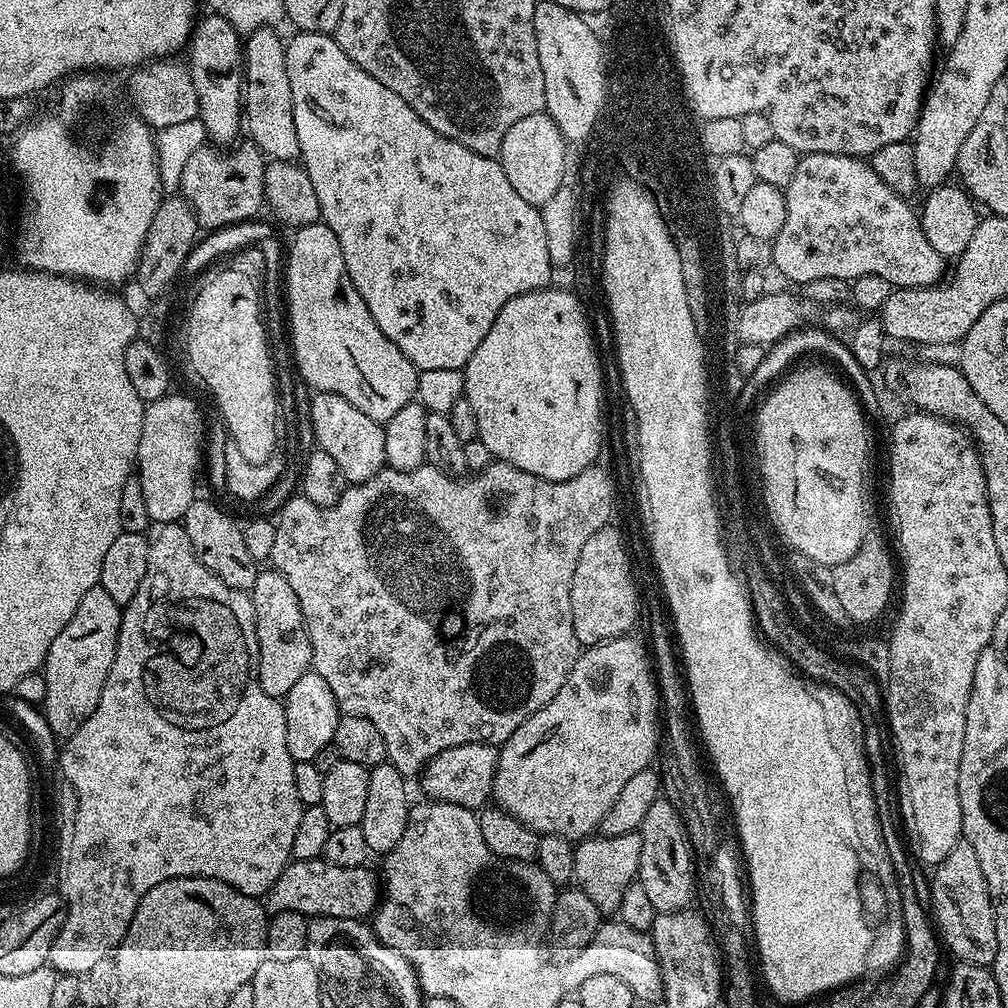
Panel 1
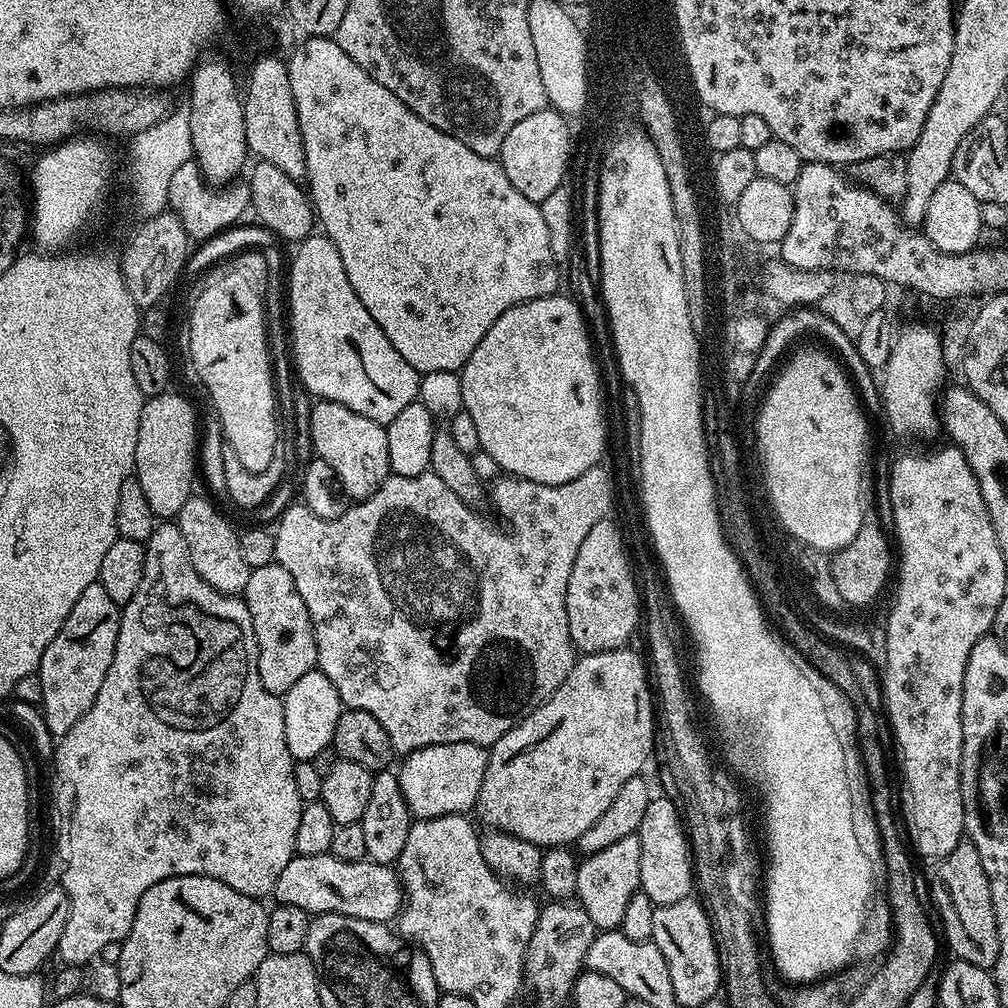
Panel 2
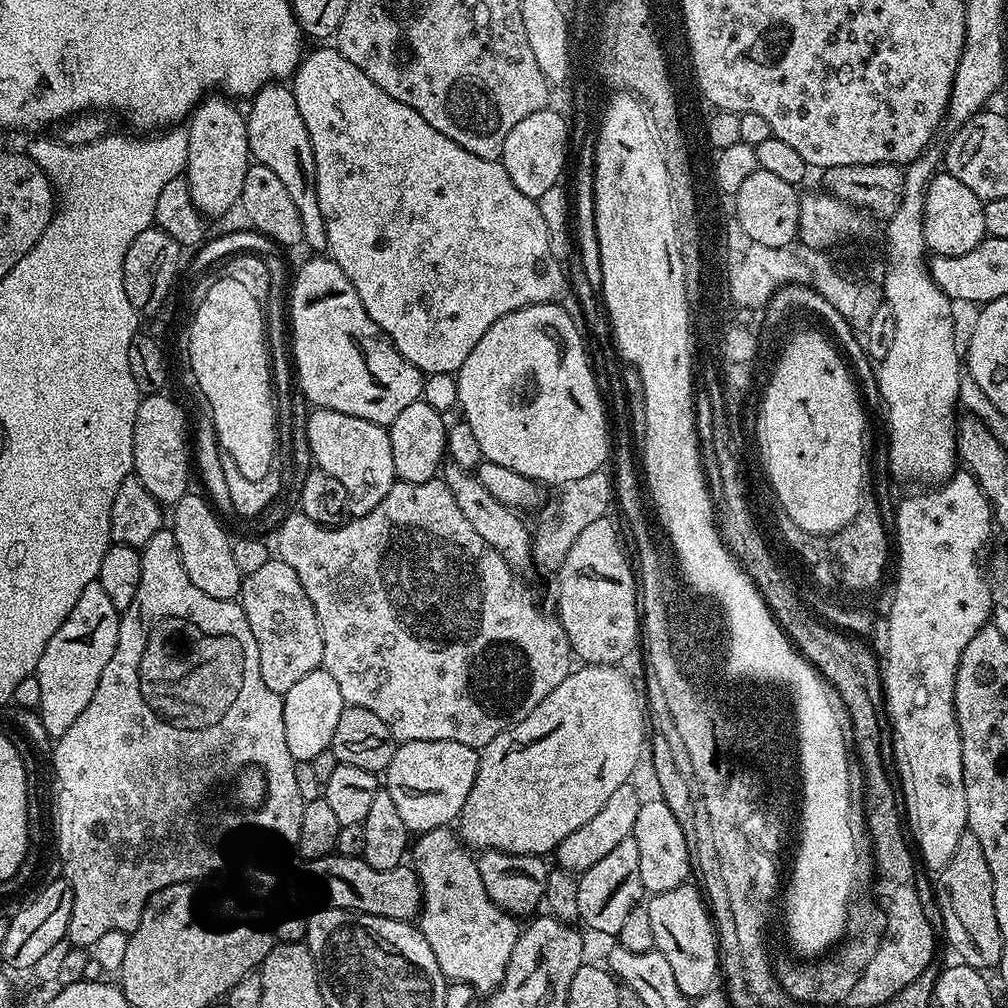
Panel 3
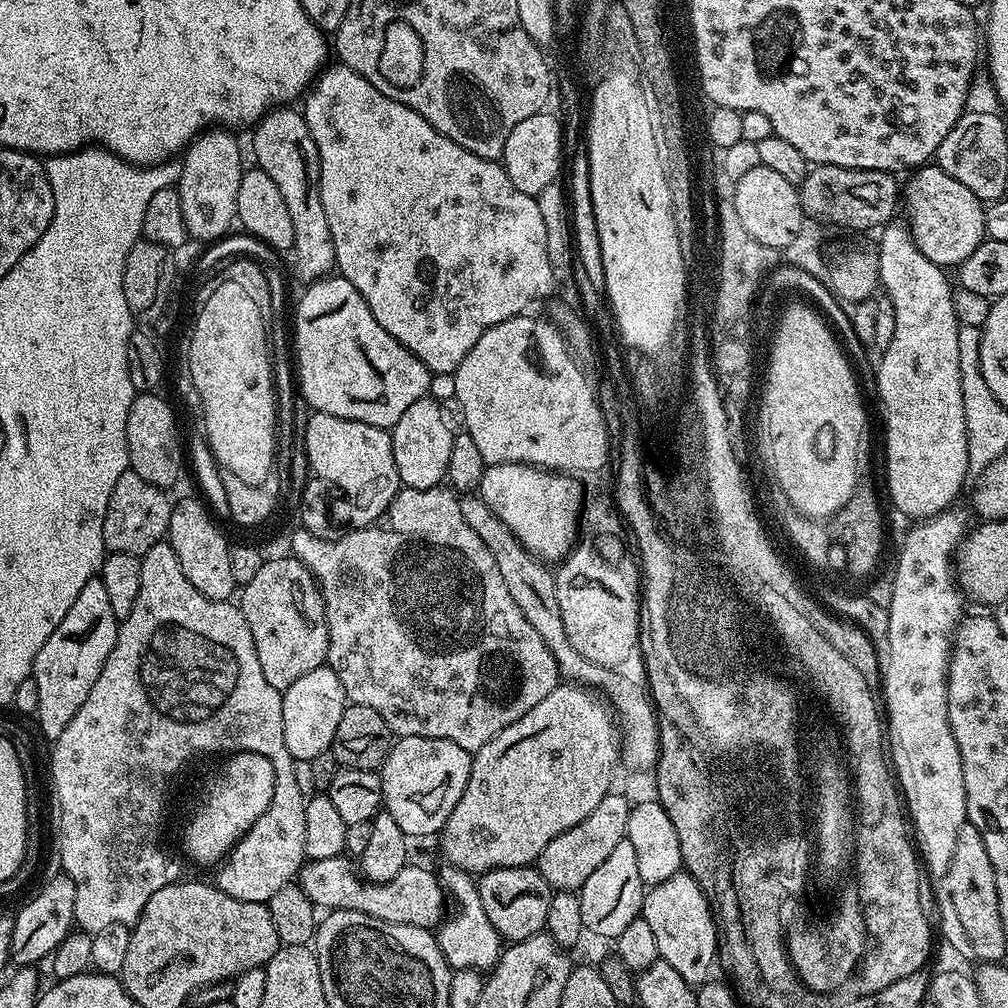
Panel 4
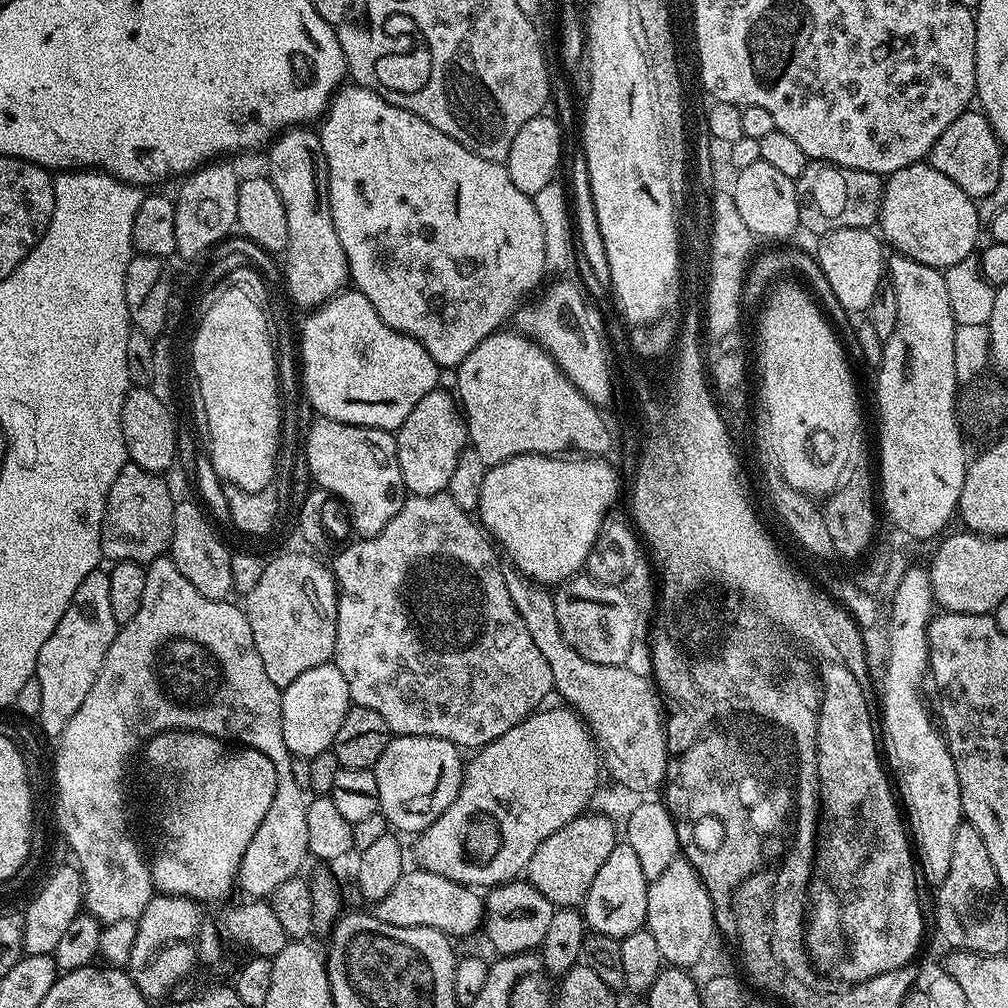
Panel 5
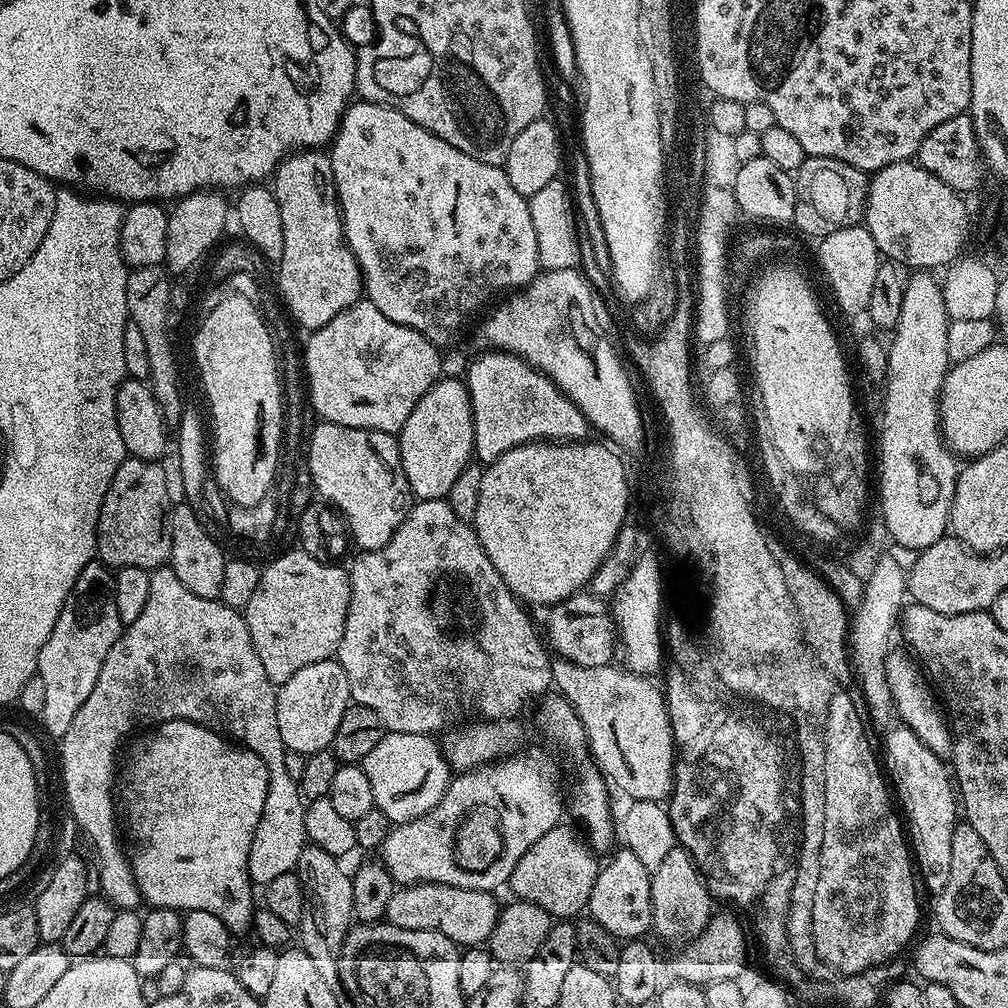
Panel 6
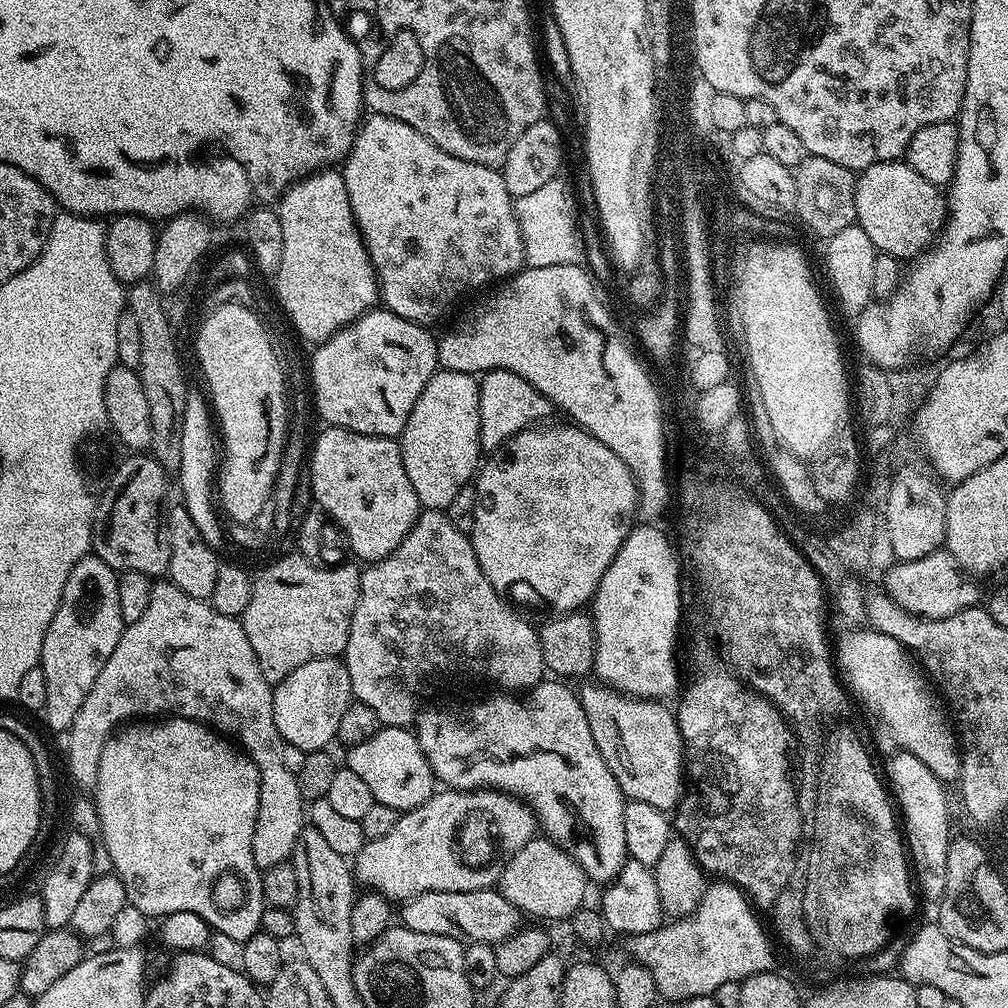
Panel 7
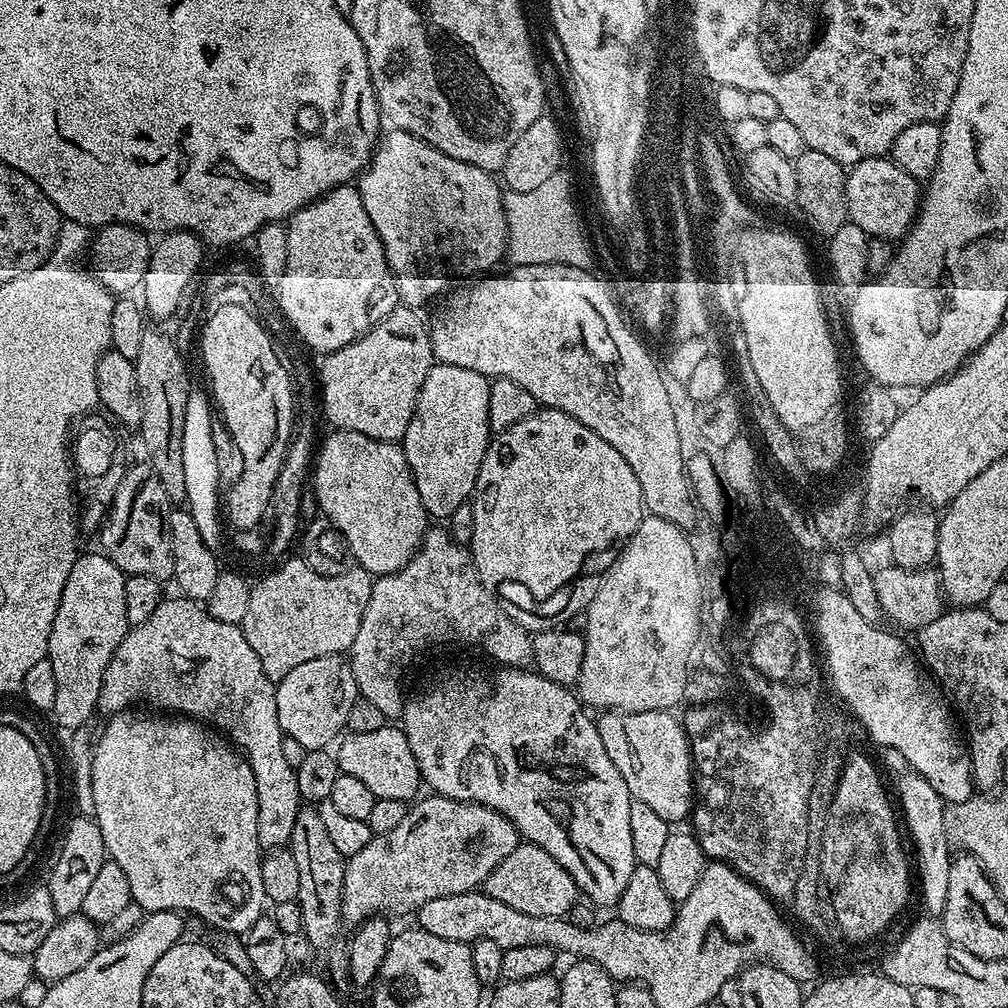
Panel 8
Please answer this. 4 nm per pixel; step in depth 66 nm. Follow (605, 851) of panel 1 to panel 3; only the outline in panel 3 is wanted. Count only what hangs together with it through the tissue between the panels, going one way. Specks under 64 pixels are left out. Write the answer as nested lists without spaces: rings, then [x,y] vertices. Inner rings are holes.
[[[631,838],[618,842],[618,846],[614,846],[606,858],[594,862],[590,870],[579,873],[578,914],[583,927],[593,928],[604,936],[615,937],[622,930],[630,910],[638,907],[644,895],[642,878],[638,874],[638,842]]]

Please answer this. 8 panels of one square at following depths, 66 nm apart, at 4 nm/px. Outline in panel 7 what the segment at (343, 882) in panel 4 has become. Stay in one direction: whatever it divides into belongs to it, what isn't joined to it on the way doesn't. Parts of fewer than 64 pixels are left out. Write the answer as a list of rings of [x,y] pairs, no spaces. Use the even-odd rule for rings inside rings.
[[[495,887],[465,892],[427,892],[403,901],[398,908],[398,920],[403,927],[418,930],[418,934],[442,934],[469,944],[497,945],[522,924],[518,911]]]

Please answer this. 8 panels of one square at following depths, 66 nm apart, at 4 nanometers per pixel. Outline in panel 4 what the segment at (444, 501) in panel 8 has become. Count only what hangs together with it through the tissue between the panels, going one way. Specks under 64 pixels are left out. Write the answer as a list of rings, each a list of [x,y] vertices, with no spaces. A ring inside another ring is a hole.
[[[431,395],[418,398],[398,418],[398,422],[390,430],[392,449],[394,450],[394,466],[398,466],[400,483],[406,488],[426,490],[437,487],[448,475],[450,462],[450,446],[454,428],[448,425],[440,404],[432,400]]]

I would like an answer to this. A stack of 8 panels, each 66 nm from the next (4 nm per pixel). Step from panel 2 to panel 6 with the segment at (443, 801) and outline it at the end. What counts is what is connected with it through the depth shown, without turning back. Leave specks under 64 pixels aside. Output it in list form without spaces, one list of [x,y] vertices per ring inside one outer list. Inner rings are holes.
[[[385,731],[382,742],[366,754],[362,767],[374,790],[376,808],[386,814],[393,825],[422,818],[442,802],[448,789],[450,769],[444,760],[441,745],[431,735],[402,734]]]

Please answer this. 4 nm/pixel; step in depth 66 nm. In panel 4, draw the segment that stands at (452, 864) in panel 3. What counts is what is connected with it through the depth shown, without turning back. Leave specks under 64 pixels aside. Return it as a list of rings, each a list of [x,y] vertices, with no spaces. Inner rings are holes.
[[[444,866],[444,869],[442,870],[439,869],[438,879],[440,881],[440,884],[444,887],[445,893],[447,893],[447,895],[450,897],[451,903],[452,903],[452,900],[454,903],[456,903],[456,913],[454,913],[453,916],[451,913],[451,915],[449,915],[447,919],[445,919],[443,923],[439,925],[438,931],[435,933],[438,946],[440,947],[440,949],[442,950],[442,954],[446,958],[446,962],[448,963],[449,968],[453,970],[457,968],[474,968],[477,970],[490,970],[500,960],[500,954],[502,951],[502,941],[501,941],[500,935],[498,934],[498,930],[494,930],[494,926],[490,922],[490,918],[486,918],[486,910],[482,910],[482,898],[480,897],[480,889],[478,887],[477,881],[474,879],[473,873],[464,872],[460,868]]]

